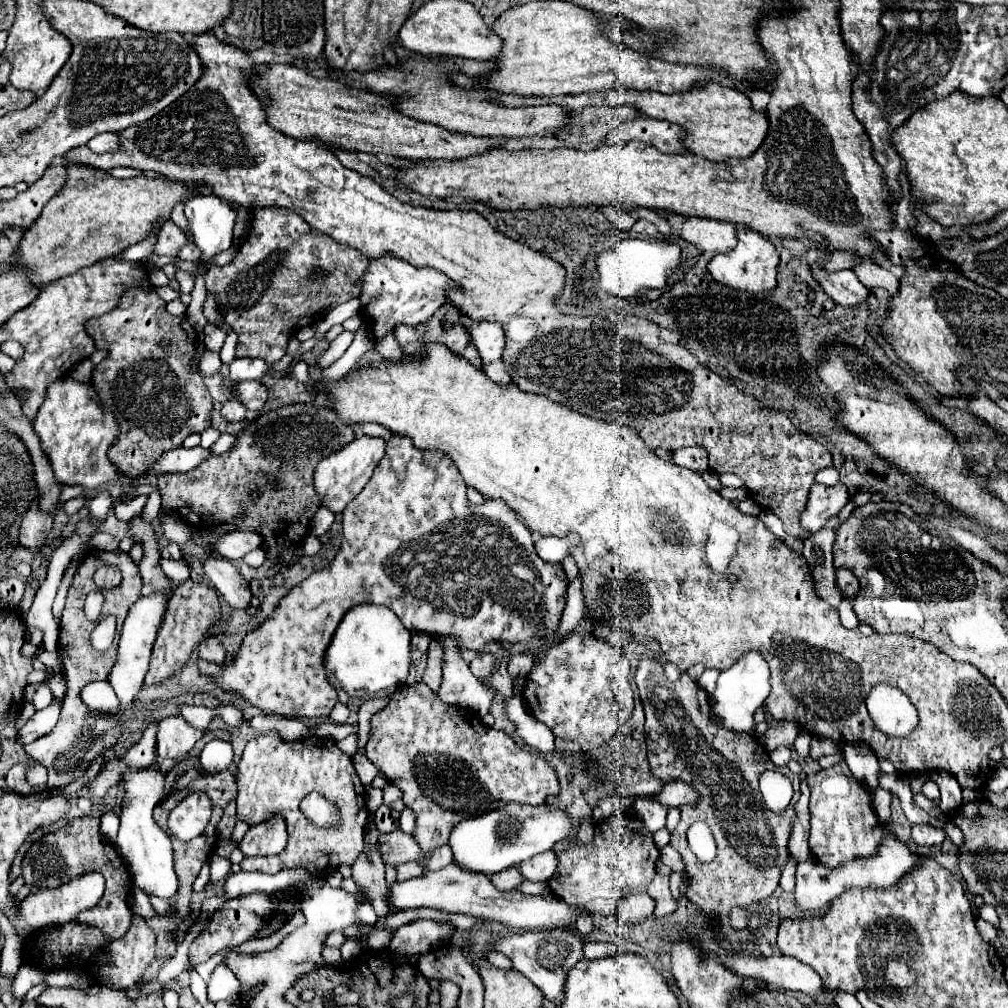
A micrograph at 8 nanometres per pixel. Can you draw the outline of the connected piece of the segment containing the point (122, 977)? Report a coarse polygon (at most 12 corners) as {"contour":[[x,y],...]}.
{"contour":[[140,915],[108,943],[92,973],[102,985],[134,989],[154,959],[154,931]]}

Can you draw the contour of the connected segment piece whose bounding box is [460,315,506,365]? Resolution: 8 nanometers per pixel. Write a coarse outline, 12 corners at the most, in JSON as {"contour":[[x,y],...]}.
{"contour":[[462,315],[484,365],[502,357],[502,325]]}

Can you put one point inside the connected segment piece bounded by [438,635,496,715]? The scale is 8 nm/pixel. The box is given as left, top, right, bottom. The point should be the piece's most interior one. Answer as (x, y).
(460, 687)

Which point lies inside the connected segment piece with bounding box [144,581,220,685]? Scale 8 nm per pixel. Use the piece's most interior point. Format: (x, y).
(194, 609)

